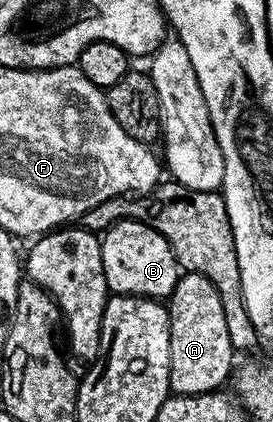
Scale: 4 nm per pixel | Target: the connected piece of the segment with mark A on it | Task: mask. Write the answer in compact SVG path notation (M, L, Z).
M183 273L169 296L168 309L170 312L170 394L213 394L221 391L225 387L222 385L225 382L227 385L235 369L236 351L228 336L228 324L224 321L224 304L220 304L220 292L216 292L212 280L199 274Z

